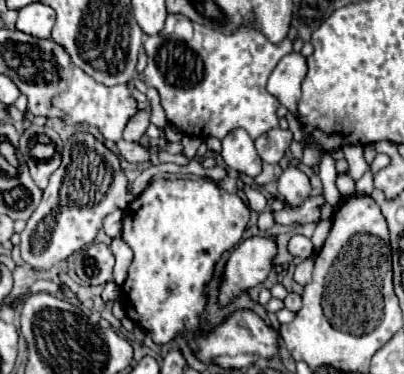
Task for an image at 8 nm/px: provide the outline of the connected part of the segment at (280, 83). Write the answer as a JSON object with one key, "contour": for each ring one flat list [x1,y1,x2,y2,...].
{"contour":[[301,53,285,55,269,77,267,91,275,95,291,113,295,113,301,97,301,83,307,75,307,63]]}

